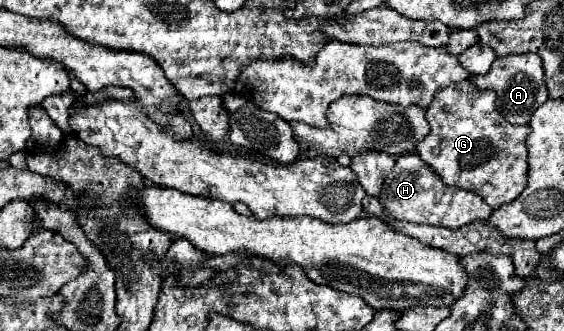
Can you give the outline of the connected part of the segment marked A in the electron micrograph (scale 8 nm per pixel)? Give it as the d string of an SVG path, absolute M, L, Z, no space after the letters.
M537 53L497 57L491 65L491 71L487 75L473 75L471 83L477 89L493 89L497 93L497 101L495 101L497 111L513 125L527 125L535 109L547 101L547 87L543 81L541 57L537 57Z

